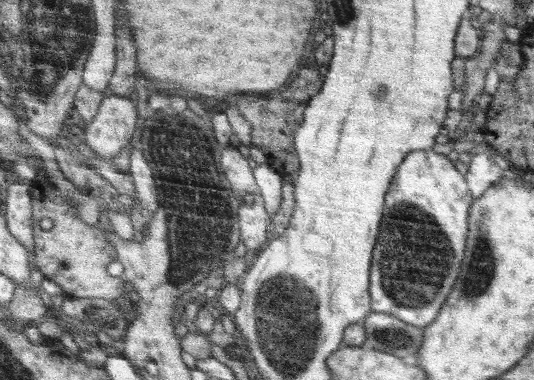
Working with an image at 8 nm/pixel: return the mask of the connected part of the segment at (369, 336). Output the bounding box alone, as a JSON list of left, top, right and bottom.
[363,311,424,357]

